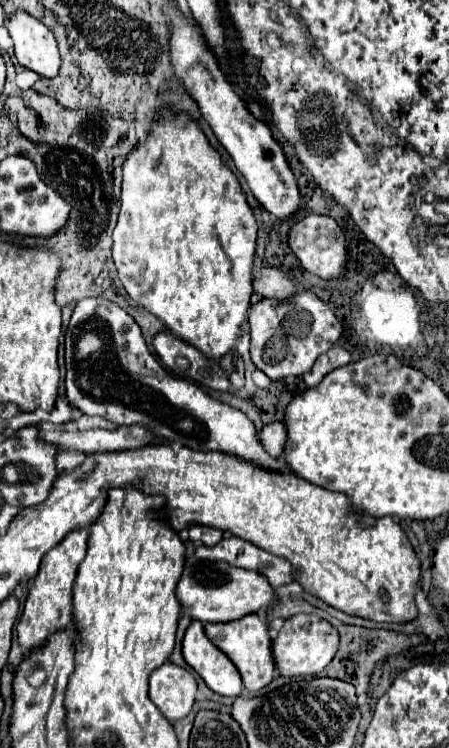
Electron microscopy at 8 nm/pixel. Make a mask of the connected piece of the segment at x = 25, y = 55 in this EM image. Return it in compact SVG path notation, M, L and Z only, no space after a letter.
M22 8L6 20L6 28L14 40L14 56L18 64L44 78L54 78L60 70L60 54L54 34Z

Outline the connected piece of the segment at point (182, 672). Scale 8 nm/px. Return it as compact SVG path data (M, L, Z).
M166 662L150 674L150 700L174 722L186 718L196 698L196 678L182 666Z

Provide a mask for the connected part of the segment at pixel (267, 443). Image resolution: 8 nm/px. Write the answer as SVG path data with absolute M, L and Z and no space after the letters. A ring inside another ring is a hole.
M270 422L266 424L260 434L260 444L264 446L264 450L272 456L272 458L280 458L282 456L282 448L286 442L286 428L282 422Z

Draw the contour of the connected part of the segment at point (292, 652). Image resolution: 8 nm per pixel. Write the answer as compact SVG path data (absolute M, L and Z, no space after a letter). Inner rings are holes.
M296 614L284 622L280 634L272 640L272 654L282 676L314 676L332 662L338 652L338 644L340 636L328 620L322 620L316 614Z

